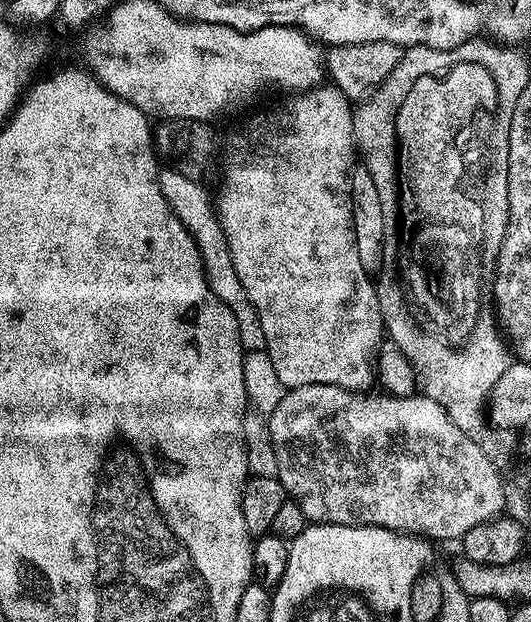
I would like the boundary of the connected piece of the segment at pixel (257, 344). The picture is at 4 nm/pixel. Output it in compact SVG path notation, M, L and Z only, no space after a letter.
M174 177L160 178L159 188L165 201L171 206L171 211L181 221L181 225L191 235L197 249L200 261L203 263L203 274L207 276L207 284L217 293L217 297L237 317L239 336L247 351L262 351L265 348L265 332L261 329L261 321L257 317L257 309L249 301L241 281L237 281L237 273L233 269L233 257L229 253L229 245L225 241L225 233L219 224L215 213L212 196L207 196L205 188L195 179Z

